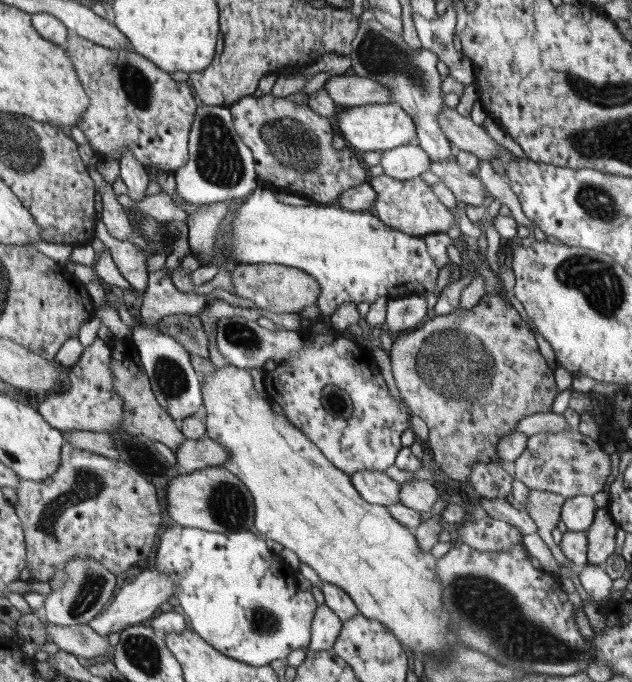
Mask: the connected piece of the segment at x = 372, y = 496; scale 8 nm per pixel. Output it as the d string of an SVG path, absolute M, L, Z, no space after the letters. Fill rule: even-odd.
M359 470L351 476L351 484L361 494L361 498L369 504L379 506L391 506L399 502L401 484L391 480L385 472L371 472L371 470Z

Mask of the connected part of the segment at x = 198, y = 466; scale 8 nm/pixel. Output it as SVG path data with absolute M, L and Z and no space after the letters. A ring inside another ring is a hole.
M201 438L201 440L185 440L177 450L173 450L177 456L177 466L181 472L189 474L195 470L203 470L207 466L221 466L229 460L229 452L223 444L211 440L211 438Z

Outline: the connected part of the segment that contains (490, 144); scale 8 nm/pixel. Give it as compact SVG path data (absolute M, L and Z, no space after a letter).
M443 106L439 114L439 126L449 144L455 144L461 152L473 154L479 160L491 160L499 152L499 144L489 138L489 134L477 126L471 118L459 116L455 110Z

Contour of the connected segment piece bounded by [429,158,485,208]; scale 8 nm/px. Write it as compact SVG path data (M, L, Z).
M447 158L445 162L431 160L429 172L433 172L435 176L439 176L441 182L455 194L455 198L461 204L475 206L475 208L483 204L483 200L485 200L485 188L479 182L479 176L463 172L453 158Z

